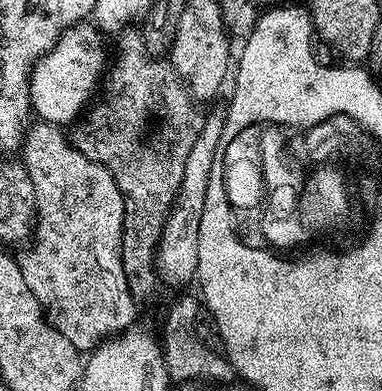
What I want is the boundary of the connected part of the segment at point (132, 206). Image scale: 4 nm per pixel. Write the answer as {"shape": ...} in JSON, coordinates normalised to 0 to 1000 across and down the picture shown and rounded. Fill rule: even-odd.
{"shape":[[[366,77],[319,79],[304,110],[306,153],[298,161],[293,153],[270,202],[275,246],[267,248],[264,263],[246,261],[209,297],[207,312],[188,327],[194,335],[191,345],[186,335],[186,363],[230,407],[241,407],[246,417],[267,417],[296,445],[301,473],[312,473],[322,494],[327,517],[317,619],[322,698],[332,698],[332,729],[351,767],[372,770],[369,765],[385,762],[408,734],[416,734],[416,706],[406,680],[411,629],[421,614],[427,575],[479,473],[479,432],[490,425],[490,402],[500,402],[510,355],[531,330],[539,286],[516,276],[524,274],[518,256],[508,253],[495,220],[440,148],[414,146],[380,123]]]}

